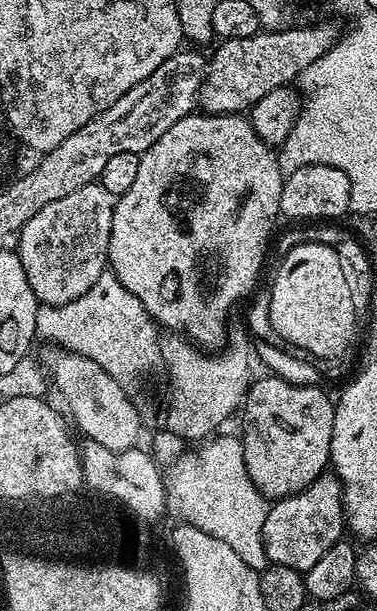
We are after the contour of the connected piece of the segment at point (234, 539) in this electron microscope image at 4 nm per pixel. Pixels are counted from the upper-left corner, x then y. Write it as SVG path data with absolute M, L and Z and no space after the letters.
M236 434L220 435L202 442L198 451L186 450L172 464L173 472L170 475L168 472L165 479L167 507L170 512L182 515L184 522L203 529L203 533L219 537L219 541L235 549L242 561L260 573L270 566L263 549L263 521L267 521L270 504L249 479L240 438Z

